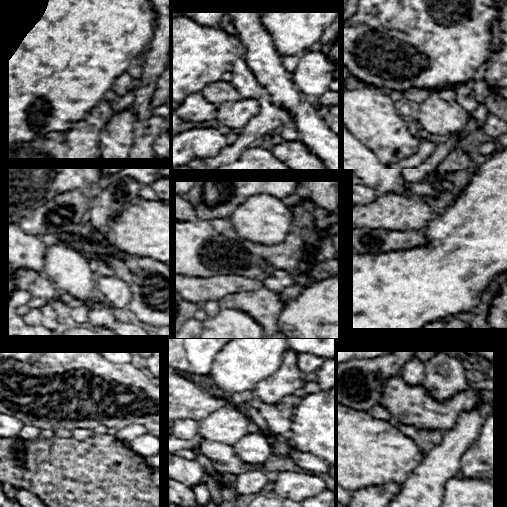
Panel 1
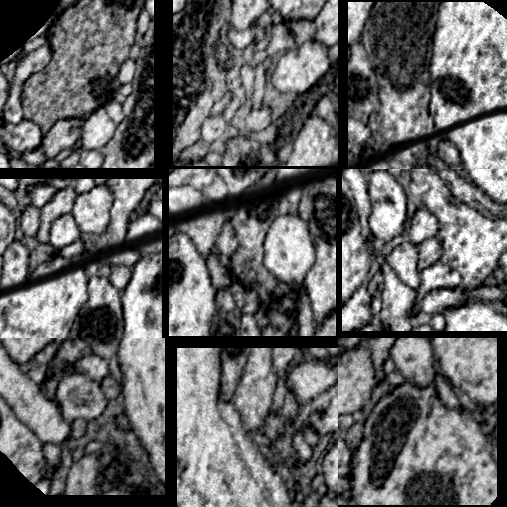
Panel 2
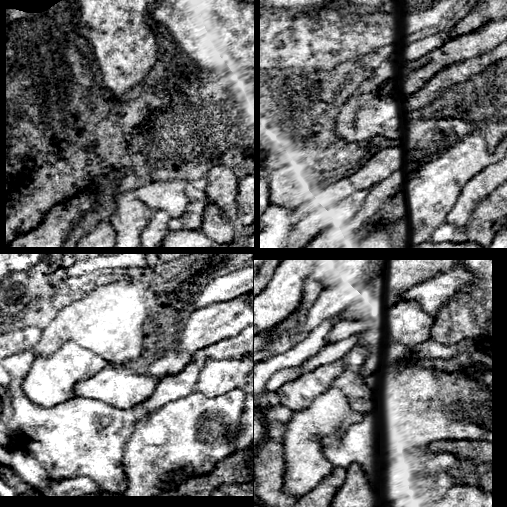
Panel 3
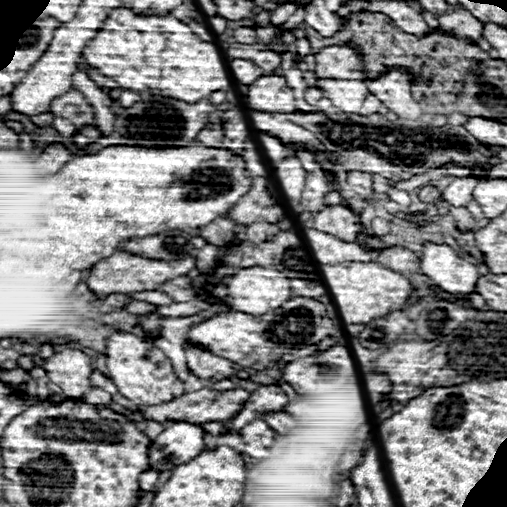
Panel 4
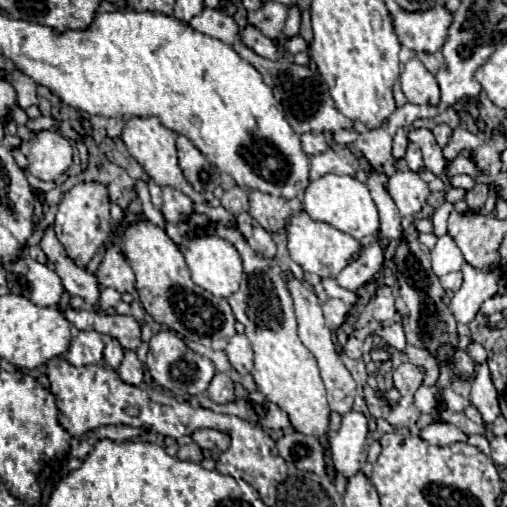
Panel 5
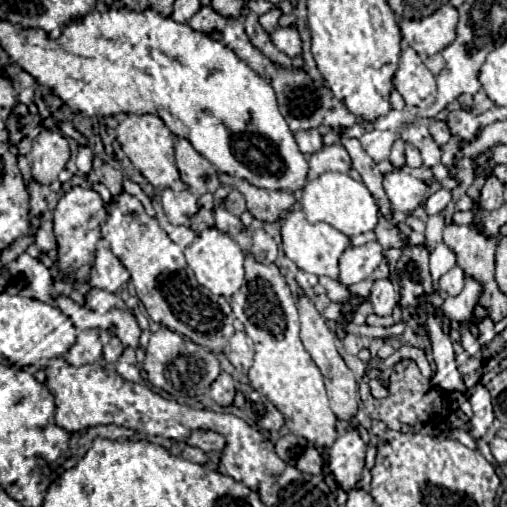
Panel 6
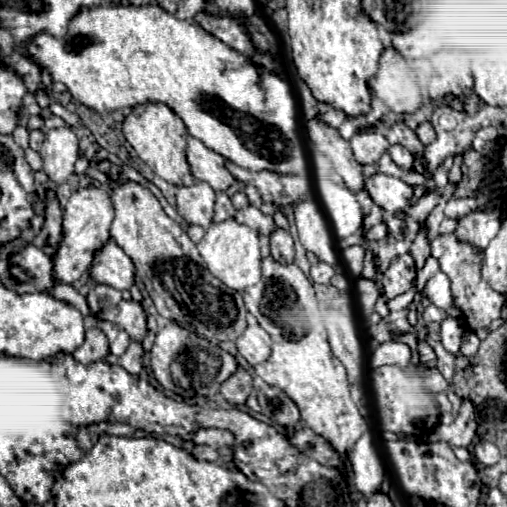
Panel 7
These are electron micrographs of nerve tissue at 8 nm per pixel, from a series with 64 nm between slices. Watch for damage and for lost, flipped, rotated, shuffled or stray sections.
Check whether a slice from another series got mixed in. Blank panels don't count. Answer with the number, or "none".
3

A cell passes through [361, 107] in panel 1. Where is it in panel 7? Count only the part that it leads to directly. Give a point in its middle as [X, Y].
[87, 220]

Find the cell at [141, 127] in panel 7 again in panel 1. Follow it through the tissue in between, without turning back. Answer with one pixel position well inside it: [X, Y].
[390, 211]

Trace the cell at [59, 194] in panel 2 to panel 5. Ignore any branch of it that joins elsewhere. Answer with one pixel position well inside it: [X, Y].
[436, 163]

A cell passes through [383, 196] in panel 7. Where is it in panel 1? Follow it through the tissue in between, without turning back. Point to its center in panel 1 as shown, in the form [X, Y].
[225, 426]

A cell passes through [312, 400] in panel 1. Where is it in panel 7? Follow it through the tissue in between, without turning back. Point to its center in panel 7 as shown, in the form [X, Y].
[335, 46]

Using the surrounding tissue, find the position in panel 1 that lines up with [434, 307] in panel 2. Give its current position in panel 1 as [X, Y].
[277, 74]

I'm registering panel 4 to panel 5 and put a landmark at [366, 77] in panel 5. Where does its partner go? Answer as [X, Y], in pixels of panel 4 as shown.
[176, 59]

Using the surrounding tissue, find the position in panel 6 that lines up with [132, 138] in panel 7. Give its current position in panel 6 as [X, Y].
[119, 143]

